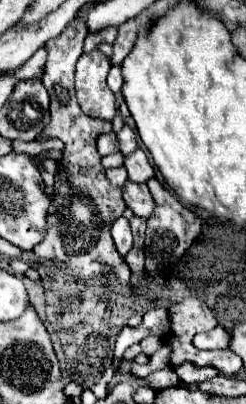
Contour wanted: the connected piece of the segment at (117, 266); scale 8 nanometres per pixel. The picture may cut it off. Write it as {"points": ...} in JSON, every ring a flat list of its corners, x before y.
{"points":[[81,21,68,24,66,29,52,39,48,45,48,61,44,69,42,83,50,93,50,123,44,127,46,139,60,139,64,143,62,159,58,161,54,173,54,193,50,195,50,211,46,217,48,229,42,239,32,251,38,259,50,259,56,263,66,265,66,269,78,279,102,279,104,287,116,295,132,299,130,287,130,267,122,255,118,255,110,227,114,219,118,219,126,203,118,187,114,187,108,177,106,169,100,163,100,155,96,151,96,139,102,133,112,131,110,121,92,119,82,113,74,95,74,67,78,57,83,53,85,37,88,29]]}

